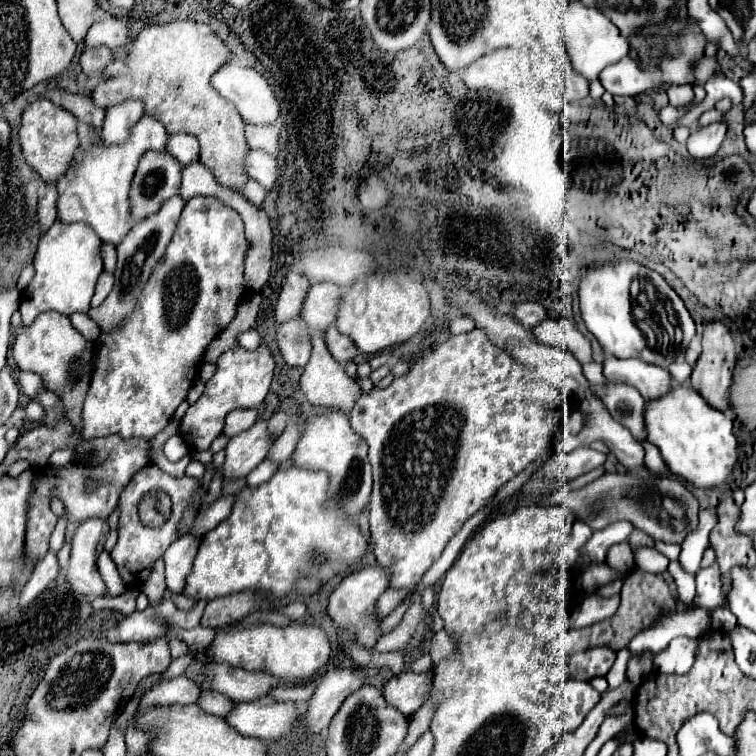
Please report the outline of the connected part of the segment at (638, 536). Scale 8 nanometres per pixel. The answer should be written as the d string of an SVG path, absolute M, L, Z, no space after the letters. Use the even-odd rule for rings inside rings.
M634 530L632 536L628 538L628 542L630 542L630 546L654 546L654 540L642 530Z

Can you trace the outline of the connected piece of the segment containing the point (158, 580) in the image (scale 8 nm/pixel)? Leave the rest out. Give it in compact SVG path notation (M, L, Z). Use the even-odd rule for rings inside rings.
M164 558L158 560L158 564L154 566L154 572L148 576L148 580L144 582L142 592L148 596L150 606L160 606L164 600L164 592L166 592L165 583L165 565Z

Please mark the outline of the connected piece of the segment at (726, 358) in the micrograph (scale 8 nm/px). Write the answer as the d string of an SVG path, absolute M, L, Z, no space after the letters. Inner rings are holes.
M722 322L708 326L702 338L702 354L692 372L692 388L716 410L726 412L730 408L730 386L732 386L732 374L736 368L736 360L738 360L736 344L730 336L730 330Z

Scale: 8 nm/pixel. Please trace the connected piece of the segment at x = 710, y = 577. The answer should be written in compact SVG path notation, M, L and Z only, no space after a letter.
M718 564L710 568L702 568L696 574L696 598L694 602L702 602L704 610L714 610L720 606L726 606L726 598L720 590L720 568Z

